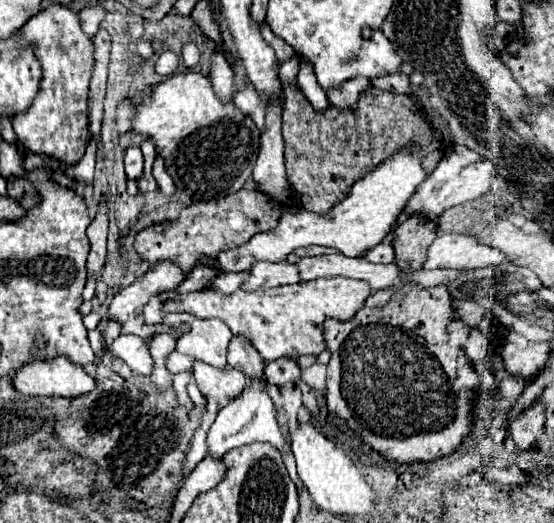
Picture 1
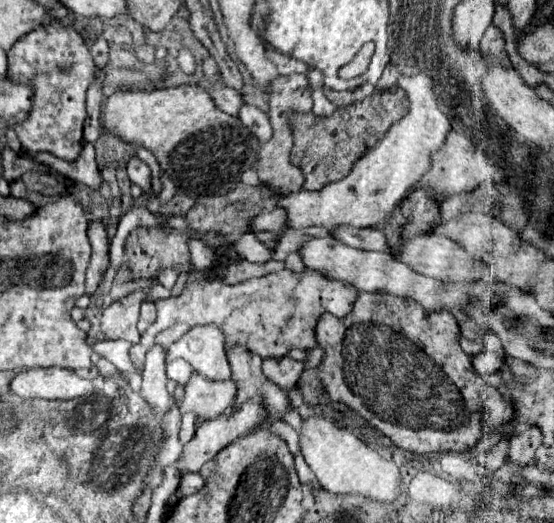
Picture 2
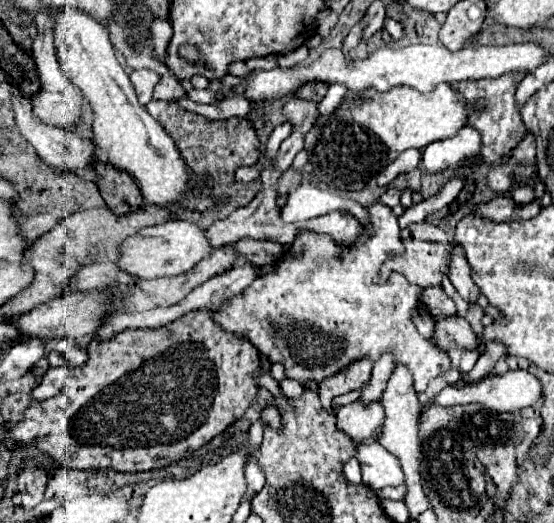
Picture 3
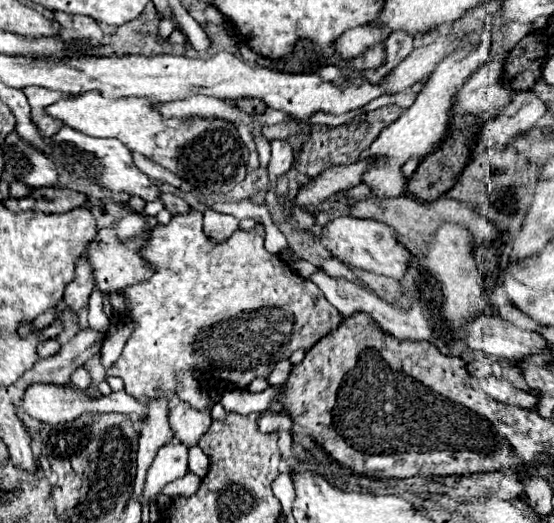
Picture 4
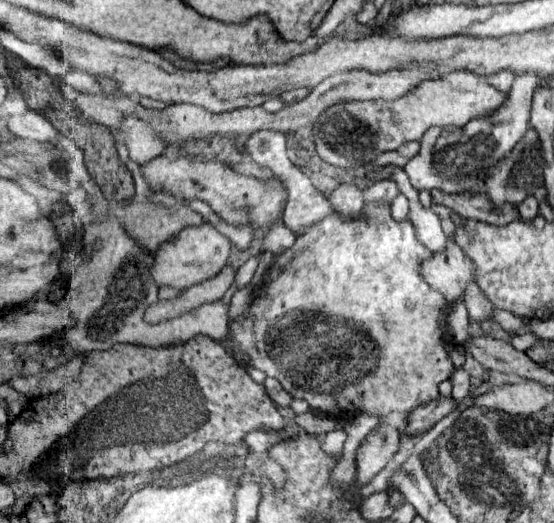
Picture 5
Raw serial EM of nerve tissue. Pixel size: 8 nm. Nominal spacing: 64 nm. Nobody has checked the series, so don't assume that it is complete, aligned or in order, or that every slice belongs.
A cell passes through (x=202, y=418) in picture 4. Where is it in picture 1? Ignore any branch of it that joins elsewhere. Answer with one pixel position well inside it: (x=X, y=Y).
(x=219, y=387)

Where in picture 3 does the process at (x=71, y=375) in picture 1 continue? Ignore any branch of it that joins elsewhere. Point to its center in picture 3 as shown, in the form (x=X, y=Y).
(x=512, y=392)

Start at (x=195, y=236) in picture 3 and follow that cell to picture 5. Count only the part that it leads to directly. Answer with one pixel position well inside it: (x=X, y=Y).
(x=193, y=255)

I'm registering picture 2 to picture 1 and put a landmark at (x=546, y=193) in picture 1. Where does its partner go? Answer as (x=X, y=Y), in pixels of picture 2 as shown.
(x=542, y=195)

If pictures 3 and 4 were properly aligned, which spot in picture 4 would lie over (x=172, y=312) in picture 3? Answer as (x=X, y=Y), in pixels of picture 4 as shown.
(x=387, y=313)

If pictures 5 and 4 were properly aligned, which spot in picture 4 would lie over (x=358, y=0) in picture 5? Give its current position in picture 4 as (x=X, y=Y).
(x=191, y=16)

